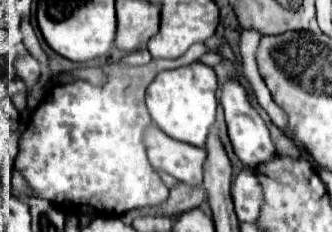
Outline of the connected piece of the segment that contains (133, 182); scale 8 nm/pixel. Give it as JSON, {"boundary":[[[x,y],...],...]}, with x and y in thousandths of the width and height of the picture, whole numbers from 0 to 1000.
{"boundary":[[[578,198],[536,259],[452,259],[434,284],[380,284],[361,267],[325,276],[313,284],[313,310],[325,319],[325,353],[313,371],[247,362],[253,345],[217,345],[205,362],[163,371],[108,466],[90,517],[90,552],[66,586],[48,733],[72,750],[120,853],[139,853],[163,879],[265,879],[319,931],[325,905],[398,905],[422,888],[488,879],[506,853],[506,810],[476,741],[452,716],[440,664],[434,569],[458,534],[458,509],[434,457],[434,397],[470,310],[518,284],[566,284],[590,267],[614,224],[627,224],[620,198]]]}

